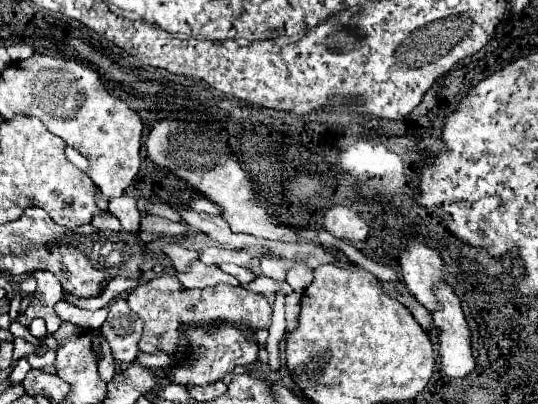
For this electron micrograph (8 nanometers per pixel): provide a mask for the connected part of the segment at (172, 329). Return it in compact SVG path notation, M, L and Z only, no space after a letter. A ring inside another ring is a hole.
M161 274L159 278L137 286L127 296L129 308L143 320L143 338L139 348L143 352L155 352L157 348L173 354L179 342L185 338L185 330L193 324L221 324L229 322L247 330L267 328L271 324L271 304L265 296L247 292L237 286L215 286L205 290L187 290L173 274Z

